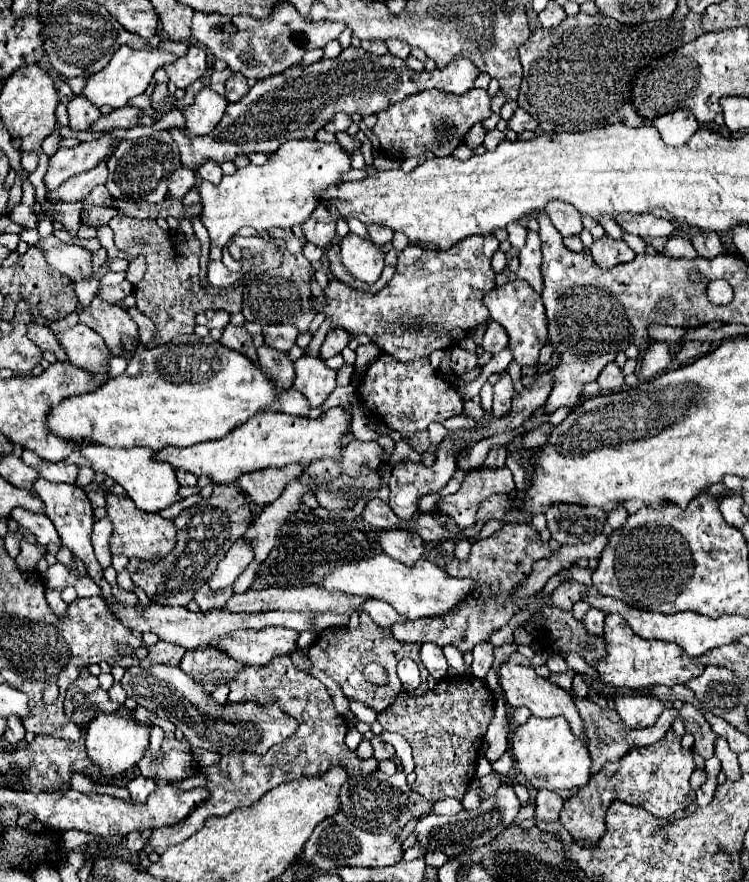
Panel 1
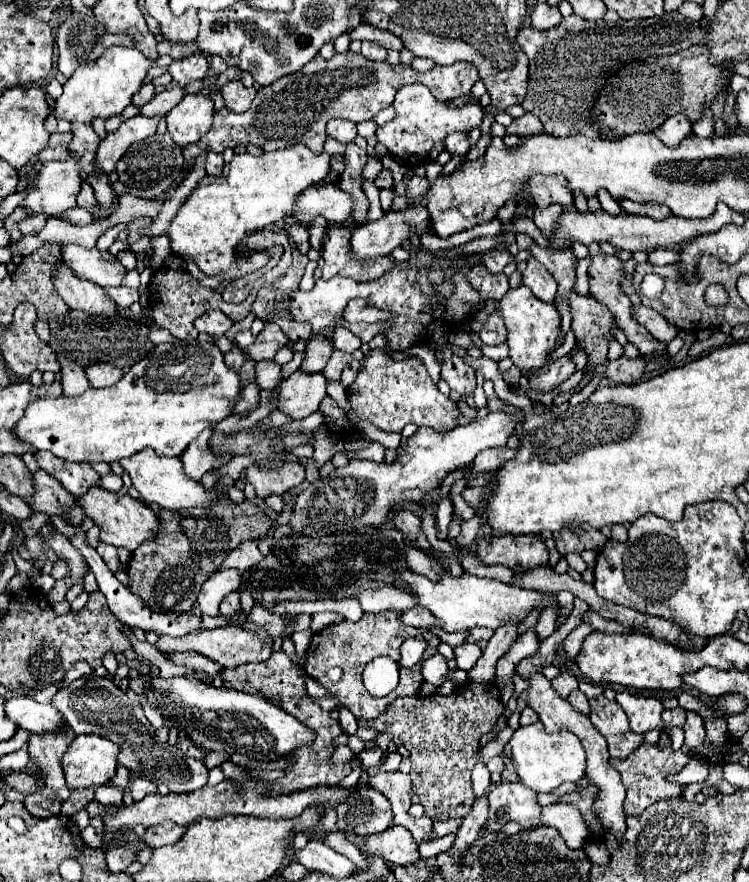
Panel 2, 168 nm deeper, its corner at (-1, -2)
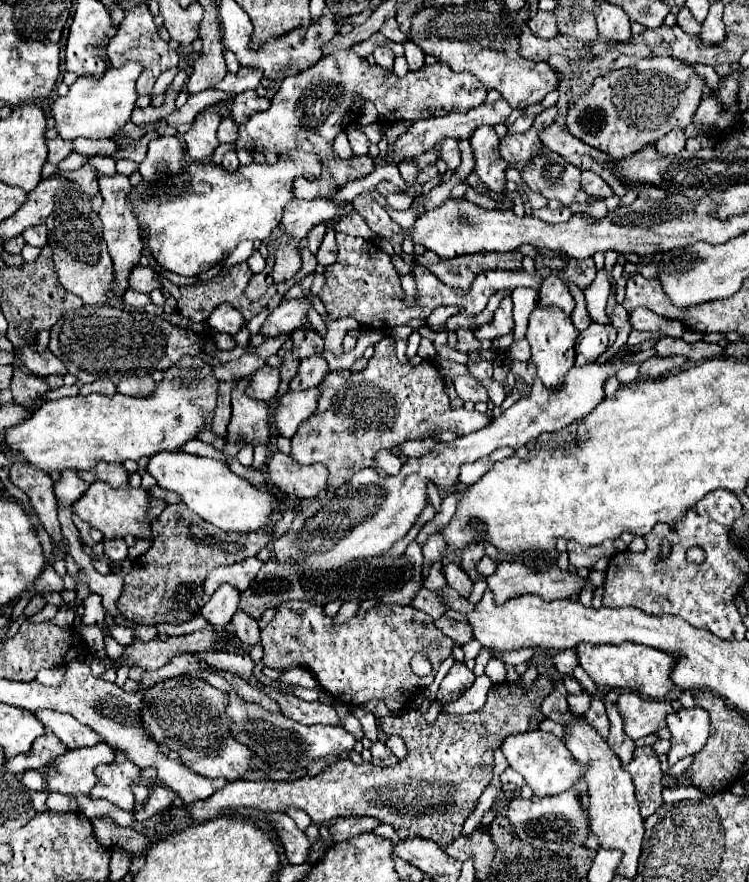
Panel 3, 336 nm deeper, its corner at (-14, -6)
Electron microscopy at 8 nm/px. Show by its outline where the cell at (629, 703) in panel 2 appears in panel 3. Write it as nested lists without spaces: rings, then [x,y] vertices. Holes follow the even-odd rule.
[[[623,693],[617,701],[625,717],[625,731],[631,739],[641,739],[663,727],[667,727],[665,717],[673,713],[671,703],[645,699],[639,693]]]

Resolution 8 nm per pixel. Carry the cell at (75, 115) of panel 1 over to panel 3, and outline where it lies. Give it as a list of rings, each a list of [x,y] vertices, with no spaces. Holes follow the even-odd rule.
[[[115,173],[115,175],[97,175],[99,179],[99,191],[103,195],[103,207],[99,211],[99,219],[103,223],[103,237],[105,243],[109,247],[109,255],[113,259],[113,269],[115,269],[115,293],[123,295],[123,291],[127,289],[127,275],[131,271],[131,267],[135,267],[139,263],[141,257],[141,233],[139,233],[139,225],[137,225],[137,217],[135,211],[131,207],[131,183],[129,177]]]

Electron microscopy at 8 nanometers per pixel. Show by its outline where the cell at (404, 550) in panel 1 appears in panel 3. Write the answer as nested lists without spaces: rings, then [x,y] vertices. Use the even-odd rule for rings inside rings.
[[[447,563],[447,565],[441,567],[441,573],[445,575],[447,583],[449,583],[459,595],[469,597],[469,593],[471,593],[471,585],[473,585],[473,583],[471,583],[469,575],[467,575],[459,565],[455,565],[455,563]]]

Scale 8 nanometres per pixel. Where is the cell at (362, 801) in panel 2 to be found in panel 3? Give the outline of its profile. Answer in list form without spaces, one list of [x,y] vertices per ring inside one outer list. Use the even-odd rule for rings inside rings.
[[[339,817],[333,821],[329,831],[333,833],[333,841],[343,841],[343,839],[351,839],[359,833],[373,831],[379,825],[381,825],[381,821],[373,819],[373,817]]]

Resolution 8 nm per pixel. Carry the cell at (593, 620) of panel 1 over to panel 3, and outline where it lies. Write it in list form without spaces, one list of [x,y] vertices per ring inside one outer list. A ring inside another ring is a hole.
[[[575,649],[573,651],[561,651],[561,653],[557,653],[553,661],[555,661],[555,667],[557,667],[557,671],[561,675],[573,675],[575,667],[579,665],[579,659],[577,659]]]

